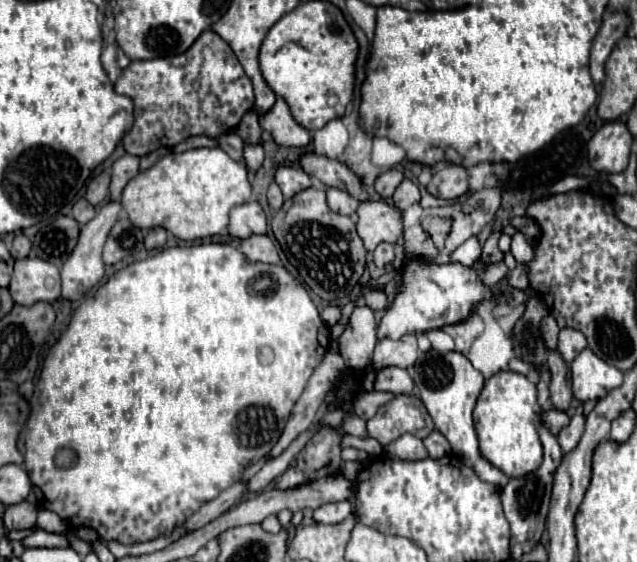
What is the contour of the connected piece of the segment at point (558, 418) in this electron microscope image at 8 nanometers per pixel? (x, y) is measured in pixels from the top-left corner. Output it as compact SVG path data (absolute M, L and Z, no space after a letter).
M548 409L546 413L540 415L540 419L546 423L546 427L550 427L550 431L556 435L562 427L566 427L570 423L570 417L564 411L556 411L556 409Z

